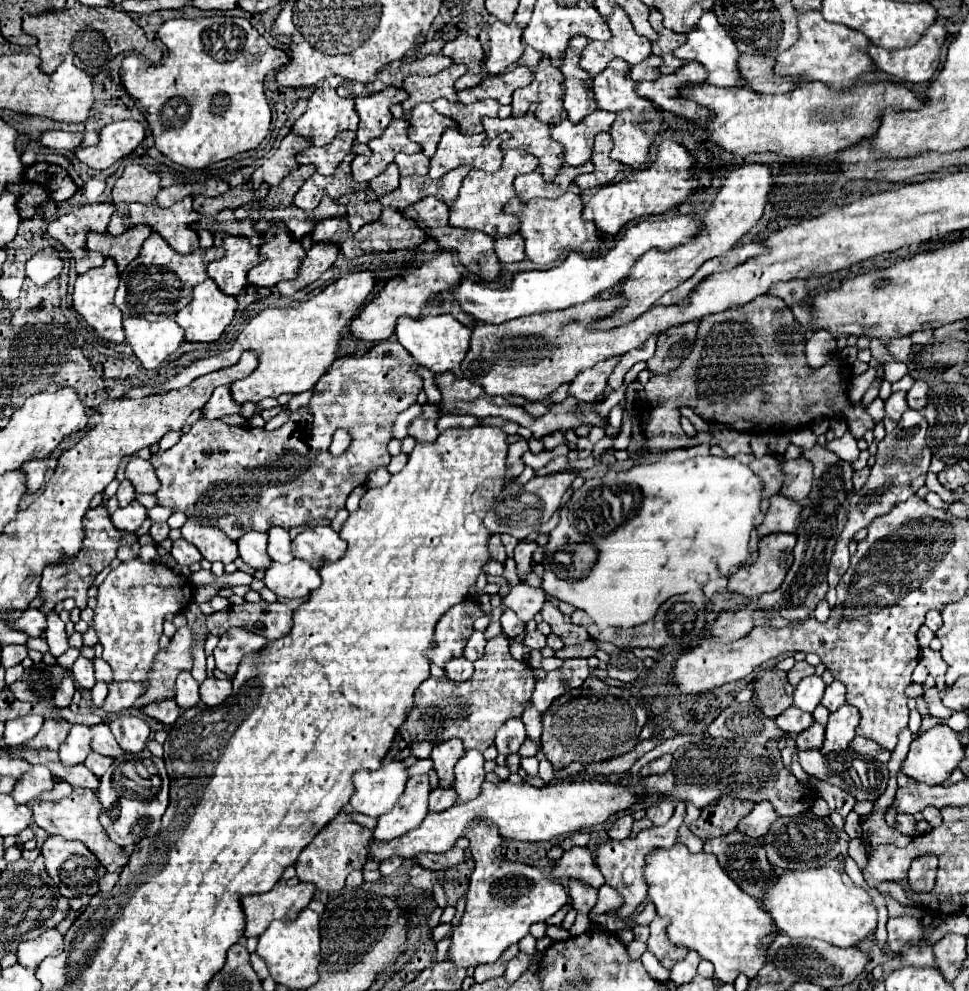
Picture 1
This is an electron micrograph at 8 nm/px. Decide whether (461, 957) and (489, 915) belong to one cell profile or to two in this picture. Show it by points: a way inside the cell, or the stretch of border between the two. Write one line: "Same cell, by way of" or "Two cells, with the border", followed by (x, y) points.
Same cell, by way of (481, 939)

